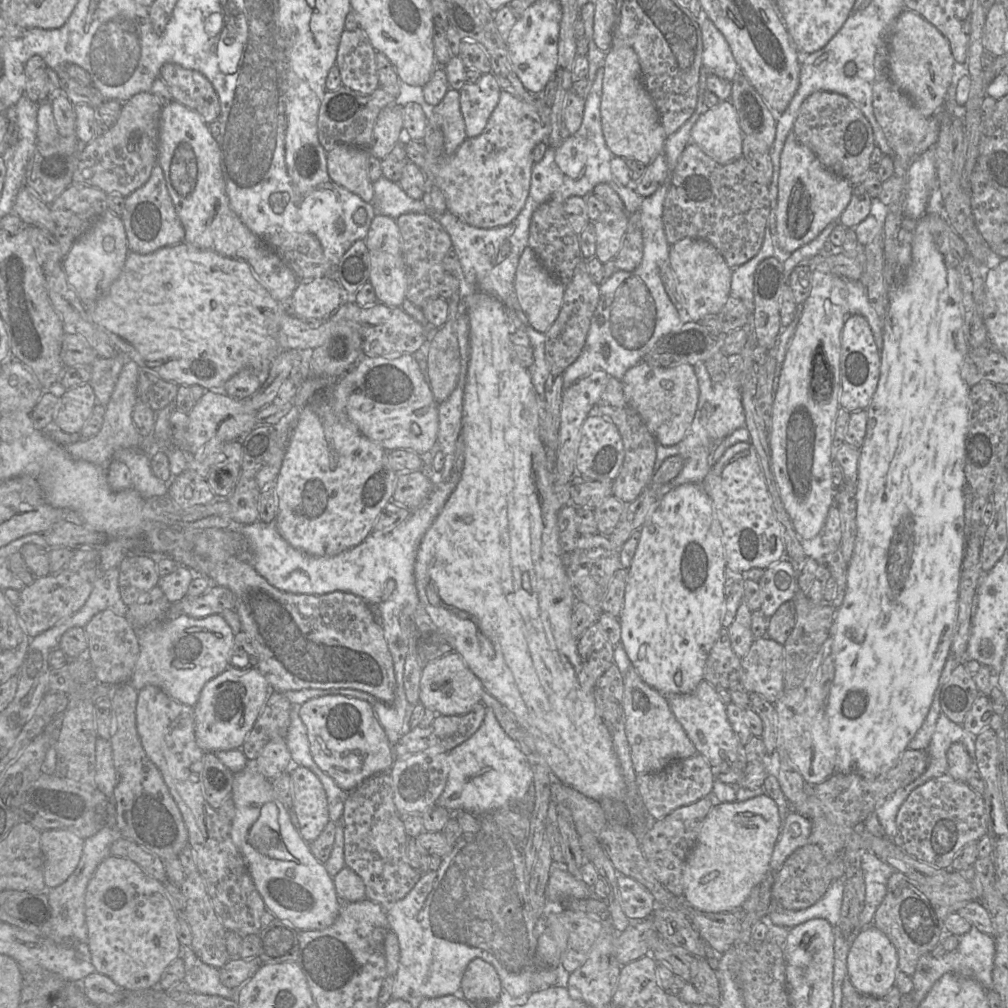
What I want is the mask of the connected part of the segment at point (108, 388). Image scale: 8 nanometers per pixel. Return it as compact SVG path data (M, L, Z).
M124 352L112 358L98 357L92 364L90 384L96 396L96 405L106 406L124 364L129 360Z

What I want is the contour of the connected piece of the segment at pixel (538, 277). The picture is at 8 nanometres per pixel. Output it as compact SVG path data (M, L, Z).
M527 246L516 270L515 290L519 304L534 329L542 333L547 332L559 315L565 289L566 286L548 273L531 247Z

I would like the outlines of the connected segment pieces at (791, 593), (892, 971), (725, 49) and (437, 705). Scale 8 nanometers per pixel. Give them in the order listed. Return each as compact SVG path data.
M788 558L768 567L759 580L762 590L761 610L770 618L781 604L793 600L797 591L797 567Z
M870 925L858 934L847 957L847 977L858 992L872 997L885 996L895 984L897 969L897 951L883 932Z
M706 16L697 18L702 34L702 65L708 73L733 81L739 67L723 34Z
M454 651L423 666L420 680L419 701L425 708L442 715L468 713L481 701L484 687L480 679L470 670L460 653Z

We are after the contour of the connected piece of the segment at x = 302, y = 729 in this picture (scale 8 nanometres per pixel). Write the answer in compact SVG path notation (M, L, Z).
M297 707L291 712L286 744L291 753L292 766L304 766L313 773L321 770L312 757L307 728L299 716Z

